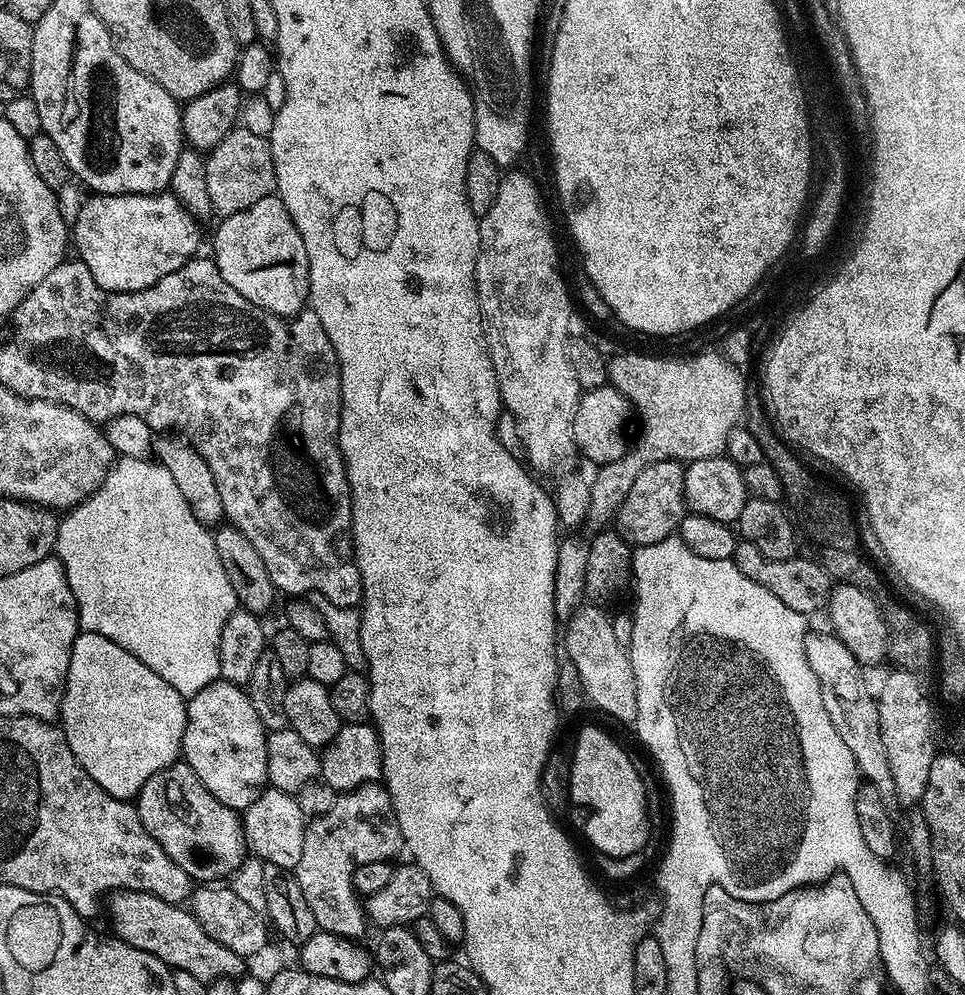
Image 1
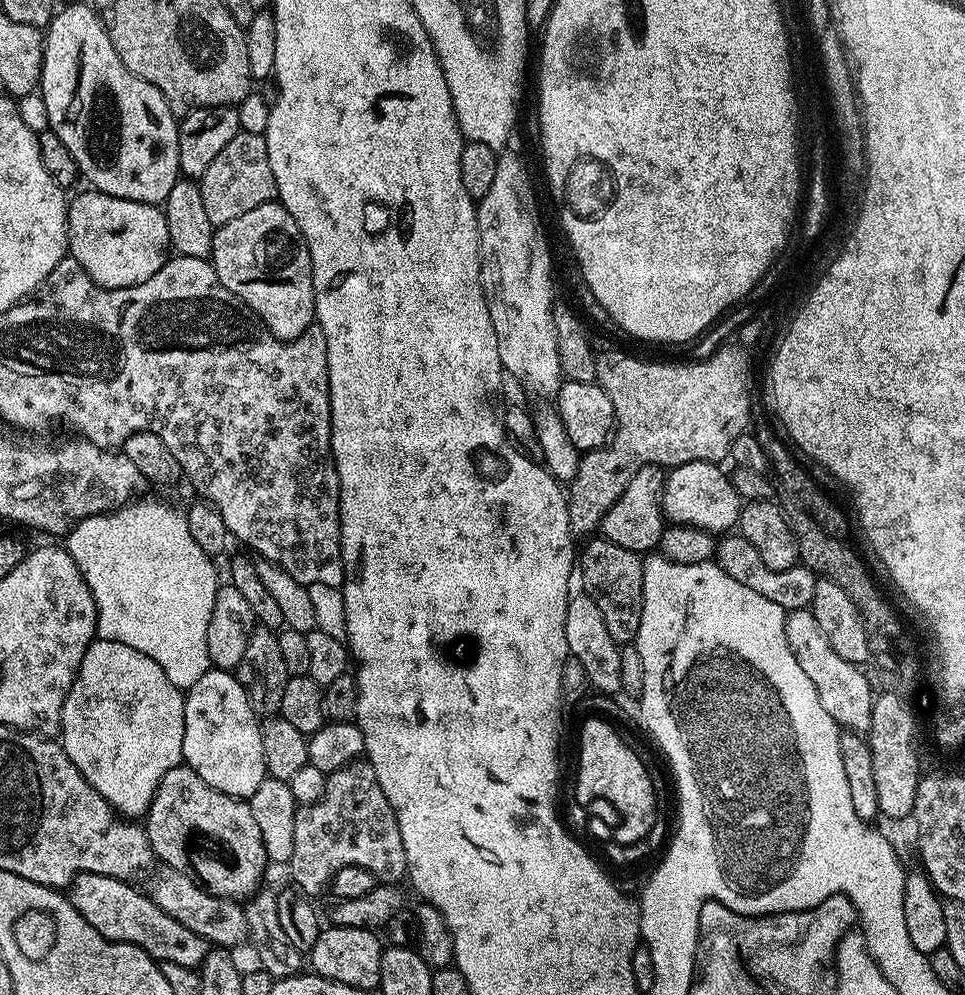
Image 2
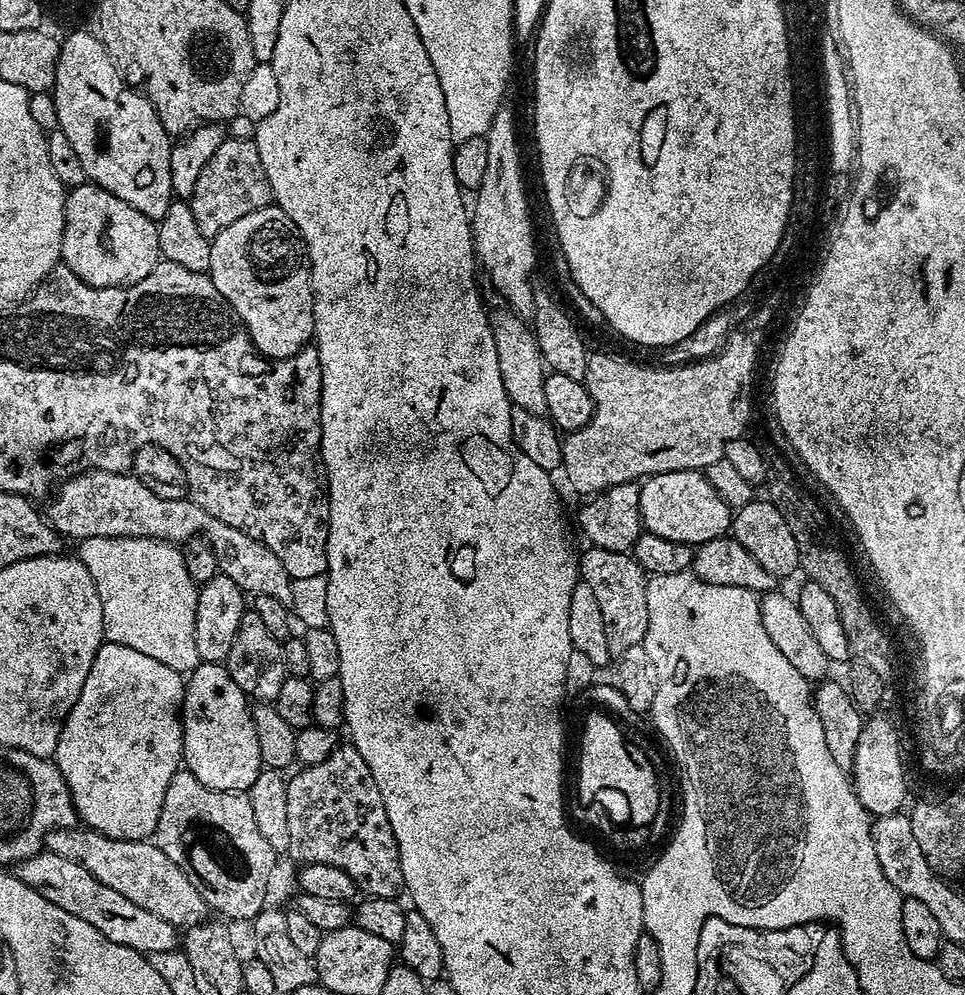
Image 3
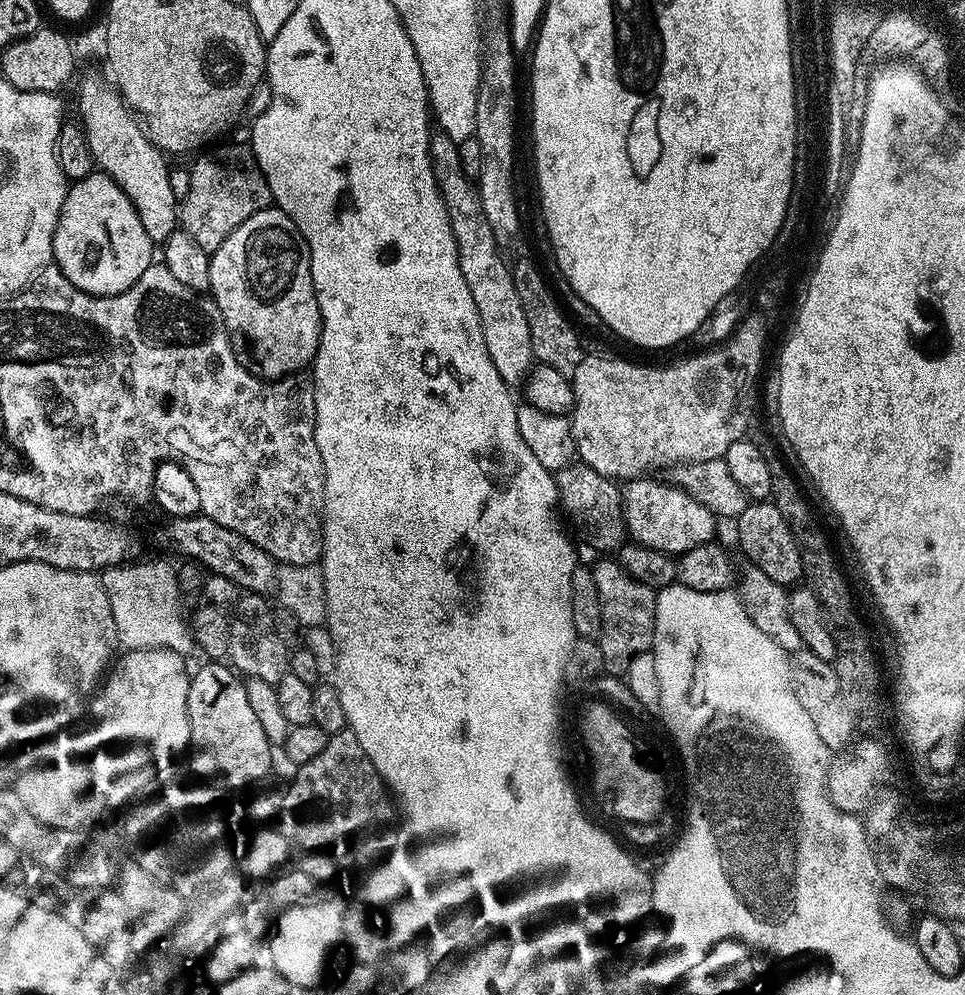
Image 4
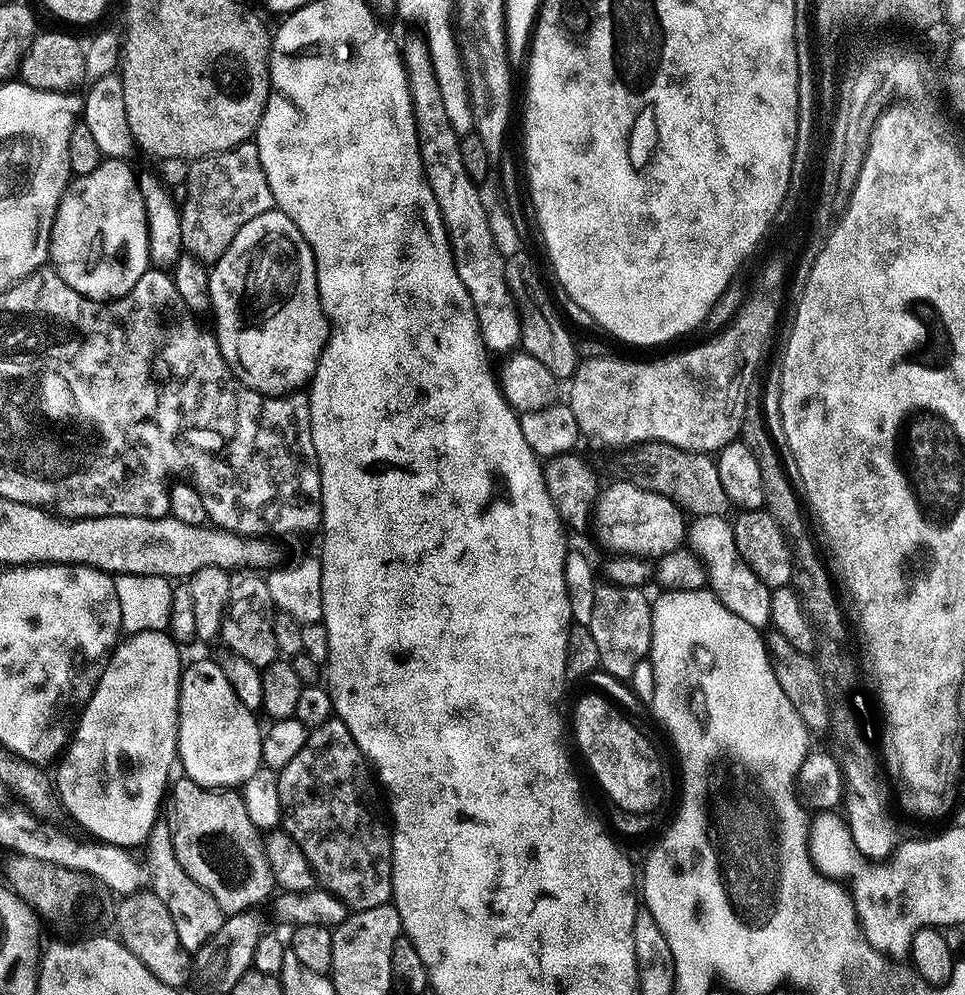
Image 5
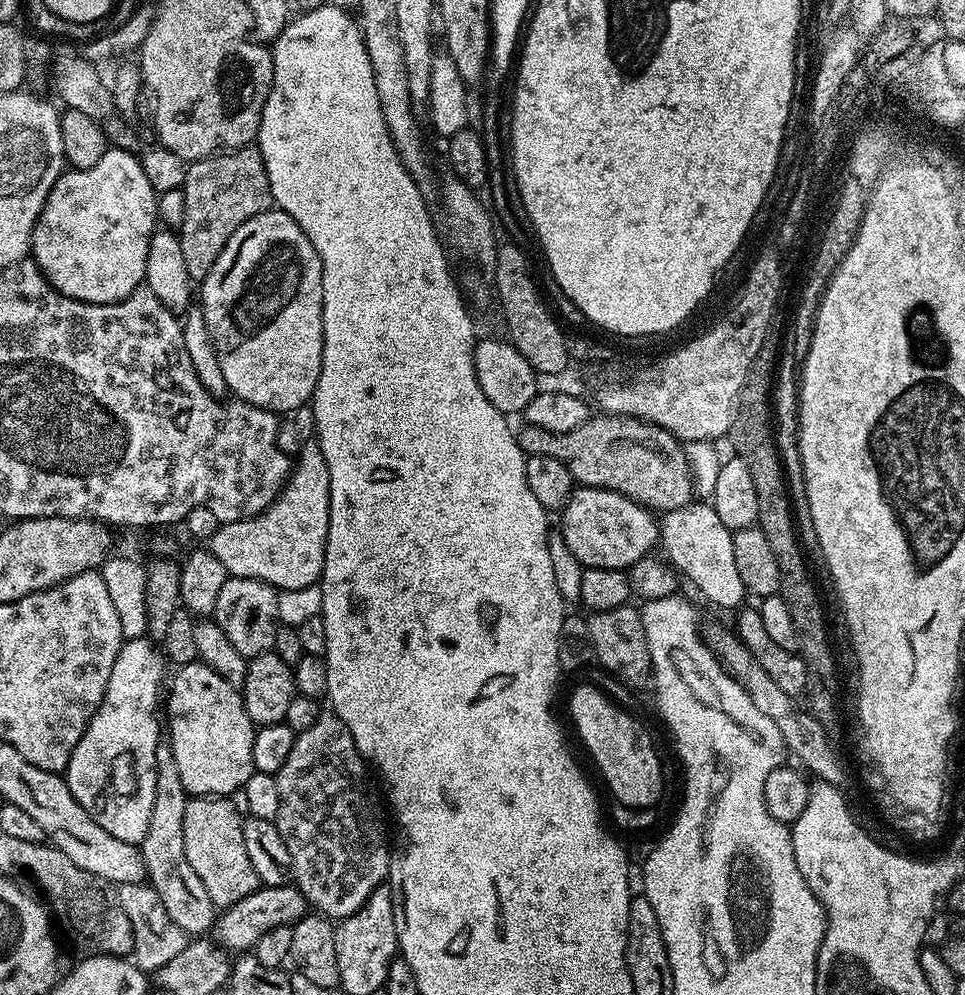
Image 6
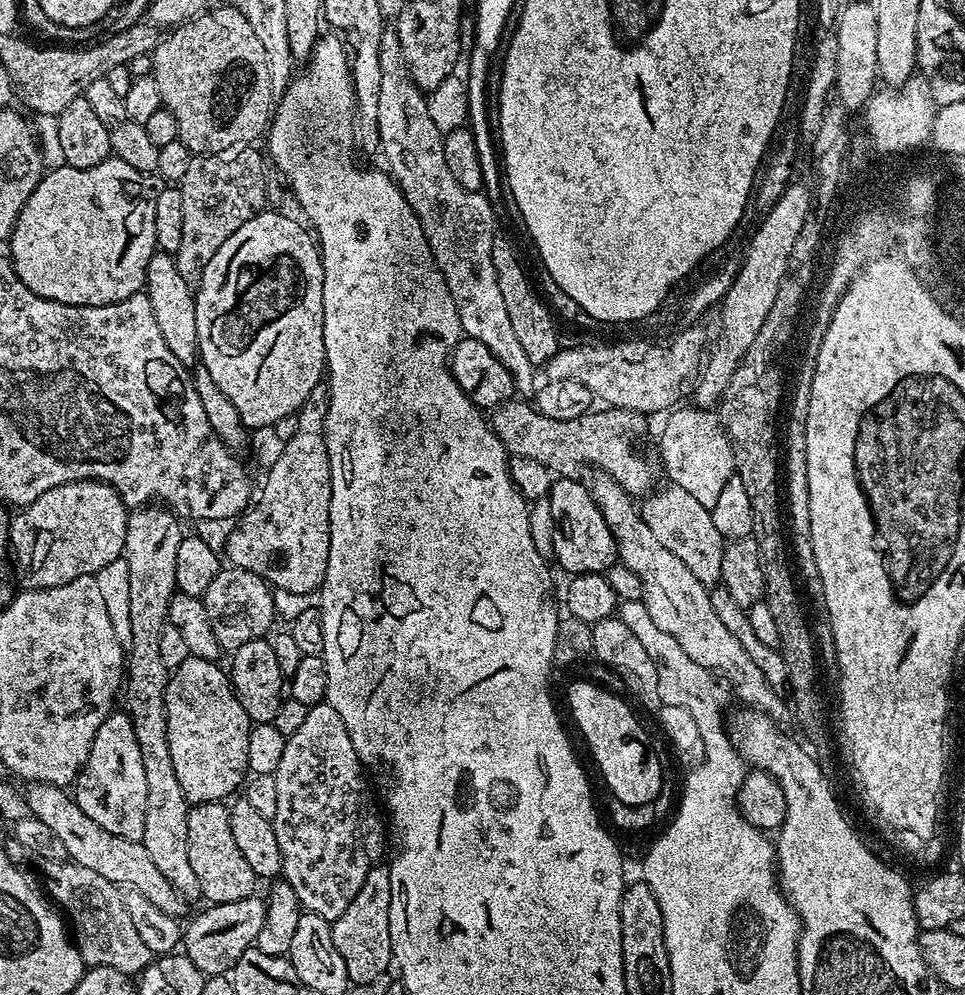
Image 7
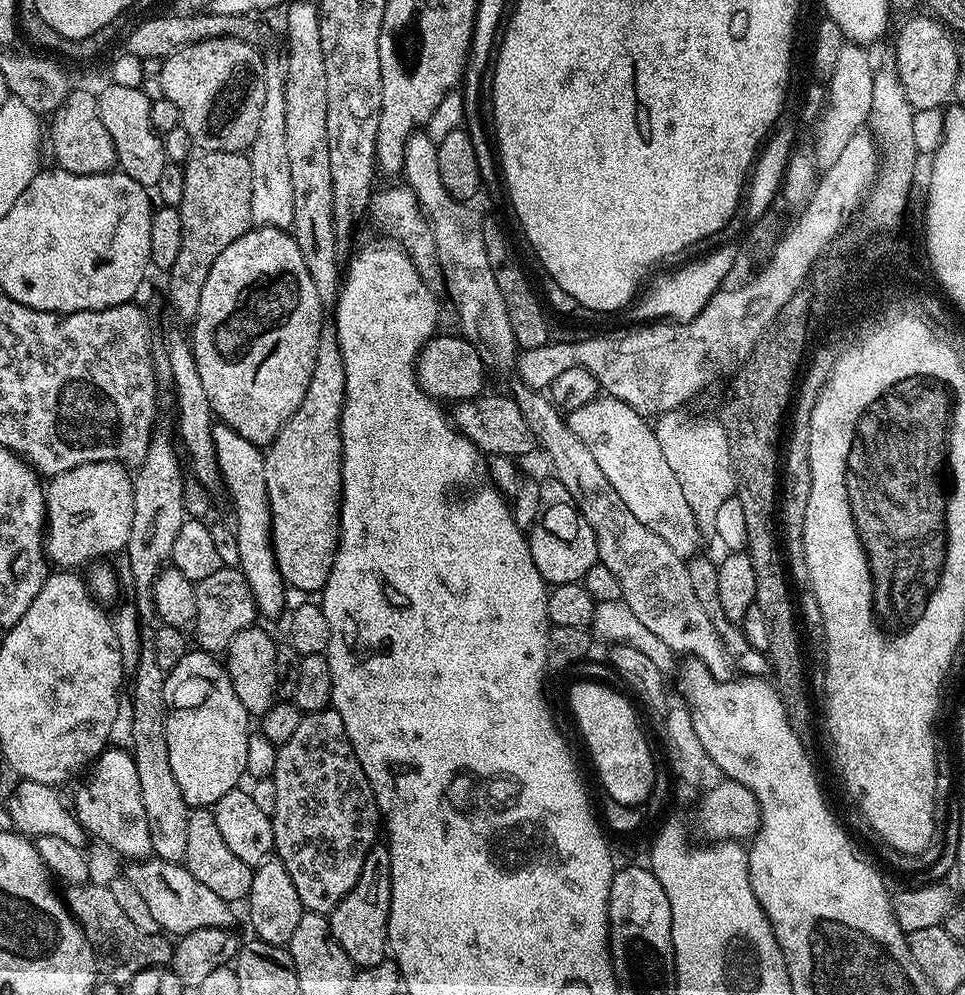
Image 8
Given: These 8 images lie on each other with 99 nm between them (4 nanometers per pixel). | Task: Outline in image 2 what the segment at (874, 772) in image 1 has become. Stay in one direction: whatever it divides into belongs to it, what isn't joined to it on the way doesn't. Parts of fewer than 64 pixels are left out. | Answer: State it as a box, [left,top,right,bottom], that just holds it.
[784,607,873,734]

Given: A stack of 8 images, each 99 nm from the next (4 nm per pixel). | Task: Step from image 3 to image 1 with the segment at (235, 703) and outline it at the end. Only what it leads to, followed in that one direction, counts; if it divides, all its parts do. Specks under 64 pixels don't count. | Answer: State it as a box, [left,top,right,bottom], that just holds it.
[182,679,268,810]

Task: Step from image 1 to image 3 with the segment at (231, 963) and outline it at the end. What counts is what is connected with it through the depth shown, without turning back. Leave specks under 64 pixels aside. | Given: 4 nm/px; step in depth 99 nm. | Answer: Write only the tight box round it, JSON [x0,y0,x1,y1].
[14,850,178,952]

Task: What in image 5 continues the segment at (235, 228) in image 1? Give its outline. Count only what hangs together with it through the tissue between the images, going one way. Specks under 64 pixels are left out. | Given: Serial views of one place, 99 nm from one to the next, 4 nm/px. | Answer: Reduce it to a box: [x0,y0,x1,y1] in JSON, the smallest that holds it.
[208,210,330,396]

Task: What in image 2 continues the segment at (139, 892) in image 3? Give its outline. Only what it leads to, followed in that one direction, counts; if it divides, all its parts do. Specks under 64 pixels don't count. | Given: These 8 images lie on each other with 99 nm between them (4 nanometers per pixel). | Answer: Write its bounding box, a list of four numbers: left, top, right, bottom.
[150,866,248,950]

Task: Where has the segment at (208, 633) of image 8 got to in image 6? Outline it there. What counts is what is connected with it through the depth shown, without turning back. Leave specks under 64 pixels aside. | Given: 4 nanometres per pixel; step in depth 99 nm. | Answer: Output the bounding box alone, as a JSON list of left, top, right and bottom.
[214,576,279,658]

